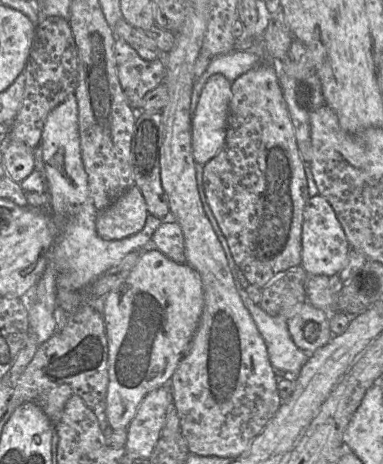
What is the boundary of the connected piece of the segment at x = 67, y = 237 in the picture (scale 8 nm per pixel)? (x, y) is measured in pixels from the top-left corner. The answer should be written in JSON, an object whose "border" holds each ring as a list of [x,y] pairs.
{"border":[[[75,93],[70,94],[63,103],[54,108],[47,116],[42,132],[41,146],[45,177],[40,171],[34,170],[20,183],[20,187],[24,192],[45,193],[48,190],[49,210],[53,217],[58,220],[60,226],[60,230],[48,253],[47,265],[35,286],[34,302],[28,310],[30,332],[34,334],[39,345],[46,342],[54,334],[55,321],[53,315],[57,307],[57,288],[64,288],[69,291],[81,291],[84,304],[94,306],[102,314],[103,298],[92,298],[88,291],[90,284],[104,272],[118,265],[129,253],[138,249],[147,249],[150,246],[154,232],[161,224],[160,219],[148,214],[144,227],[132,236],[120,240],[105,240],[98,236],[95,224],[99,212],[94,207],[90,197],[87,175],[82,161],[78,103]]]}

